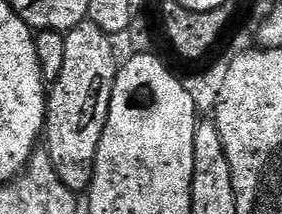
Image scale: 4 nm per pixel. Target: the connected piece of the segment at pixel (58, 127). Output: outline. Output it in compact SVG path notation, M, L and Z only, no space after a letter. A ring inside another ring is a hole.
M90 20L77 24L65 34L65 64L61 67L61 76L50 83L47 96L47 124L45 127L45 149L57 168L57 176L65 188L76 192L87 192L91 189L97 148L105 132L109 116L109 104L113 96L115 77L119 75L120 59L115 59L115 46L112 35L106 34L97 24Z

